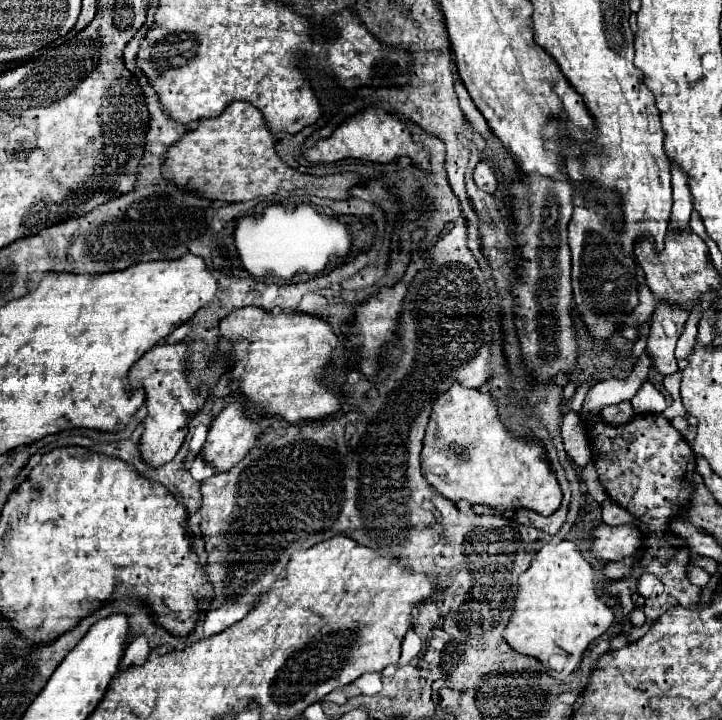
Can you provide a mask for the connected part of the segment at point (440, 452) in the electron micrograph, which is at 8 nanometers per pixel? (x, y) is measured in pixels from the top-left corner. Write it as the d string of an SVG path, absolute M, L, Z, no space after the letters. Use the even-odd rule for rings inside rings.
M453 383L435 403L427 423L421 471L439 495L451 501L469 501L497 511L531 509L551 515L559 509L563 493L545 459L545 449L529 439L513 437L497 417L489 393Z

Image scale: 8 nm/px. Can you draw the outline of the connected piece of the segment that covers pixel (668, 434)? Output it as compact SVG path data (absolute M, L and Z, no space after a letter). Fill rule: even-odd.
M649 413L649 415L635 415L629 423L625 425L611 425L607 421L603 421L601 415L595 415L593 419L587 419L583 421L585 427L587 427L587 439L589 439L589 447L591 447L591 457L593 457L593 463L597 467L597 473L599 473L599 481L603 485L603 489L607 491L609 499L627 509L643 527L645 531L641 533L643 539L641 539L641 549L643 553L639 555L639 563L633 565L633 571L629 577L625 579L619 579L619 581L609 581L603 585L603 593L607 597L617 597L621 601L621 609L625 613L631 613L637 605L641 605L641 609L645 611L647 615L647 621L643 627L633 627L631 623L623 623L623 629L621 629L621 635L631 643L631 641L637 641L641 639L641 635L645 631L649 631L649 627L653 625L653 621L667 609L675 607L675 605L683 605L683 607L695 607L699 605L699 597L701 593L695 591L683 591L683 585L687 583L687 565L691 563L691 551L689 551L689 545L685 539L679 539L671 529L669 529L669 523L675 521L675 519L689 519L689 507L691 507L691 497L693 497L693 491L695 491L695 485L693 485L693 473L695 473L695 453L691 451L689 443L681 437L681 433L671 425L671 421L661 415L661 413ZM643 573L653 573L657 575L657 579L669 587L669 589L681 589L679 593L661 593L661 595L655 595L651 599L641 599L637 597L637 577L641 577Z

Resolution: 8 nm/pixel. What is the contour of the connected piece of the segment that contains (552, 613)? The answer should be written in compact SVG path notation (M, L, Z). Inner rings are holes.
M561 541L559 545L545 543L531 567L519 577L513 615L503 631L503 639L513 651L545 663L549 675L561 681L577 669L583 651L611 623L613 613L595 591L595 569L575 549L575 541Z

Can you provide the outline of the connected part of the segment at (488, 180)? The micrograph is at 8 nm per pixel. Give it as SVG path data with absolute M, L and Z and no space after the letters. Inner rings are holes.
M483 161L475 167L475 171L473 171L473 181L475 181L475 185L479 185L479 189L485 191L485 193L493 193L493 191L497 189L497 179L495 179L491 167L489 167L487 163L483 163Z

